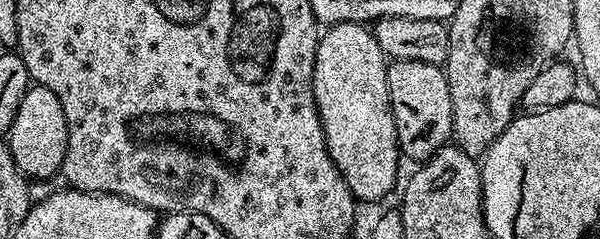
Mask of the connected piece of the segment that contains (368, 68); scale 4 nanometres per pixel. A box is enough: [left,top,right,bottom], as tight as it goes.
[312,22,400,200]

